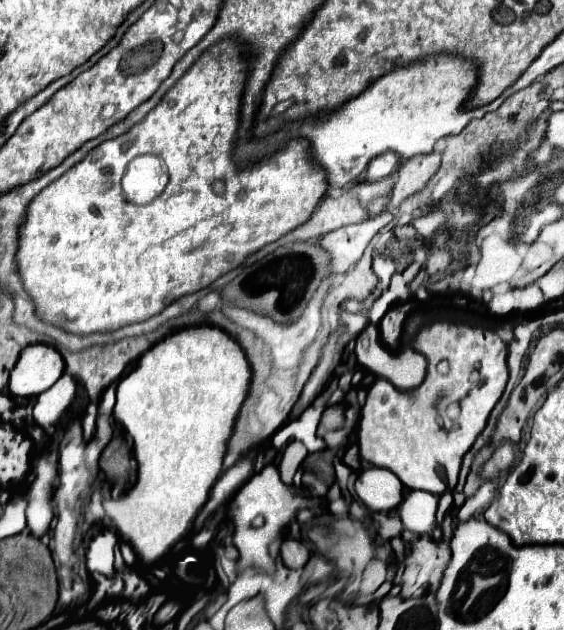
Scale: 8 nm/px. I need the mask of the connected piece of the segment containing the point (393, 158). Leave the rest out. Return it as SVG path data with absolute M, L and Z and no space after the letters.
M387 153L387 155L379 155L371 161L373 161L373 181L379 181L395 171L399 159L395 153Z

